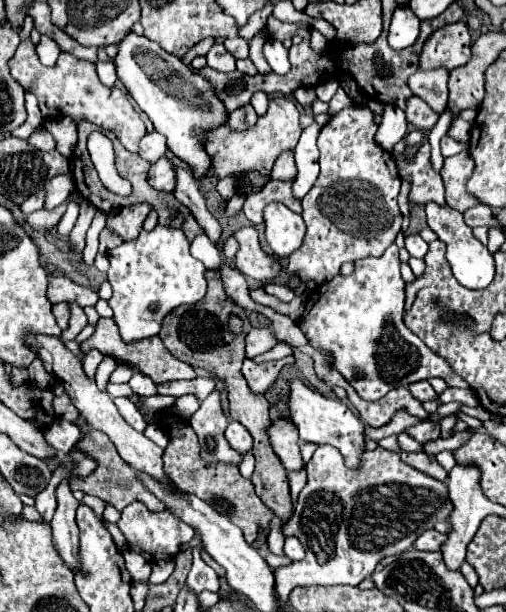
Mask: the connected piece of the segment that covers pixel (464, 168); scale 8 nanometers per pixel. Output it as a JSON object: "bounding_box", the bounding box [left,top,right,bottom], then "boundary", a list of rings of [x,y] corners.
{"bounding_box":[441,151,477,211],"boundary":[[[461,151],[455,157],[447,157],[441,167],[441,177],[447,189],[447,205],[457,211],[465,211],[477,205],[477,199],[465,193],[465,181],[469,181],[469,173],[473,173],[473,159],[467,151]]]}

